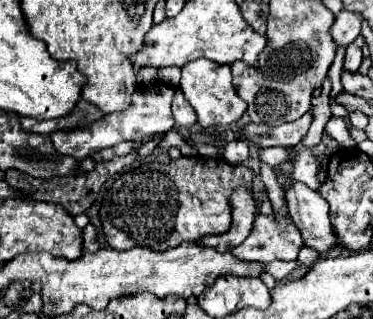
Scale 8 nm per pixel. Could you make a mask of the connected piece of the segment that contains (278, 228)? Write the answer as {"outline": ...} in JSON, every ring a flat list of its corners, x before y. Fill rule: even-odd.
{"outline":[[257,215,251,235,231,253,241,261,295,261,301,245,301,233,291,219]]}

